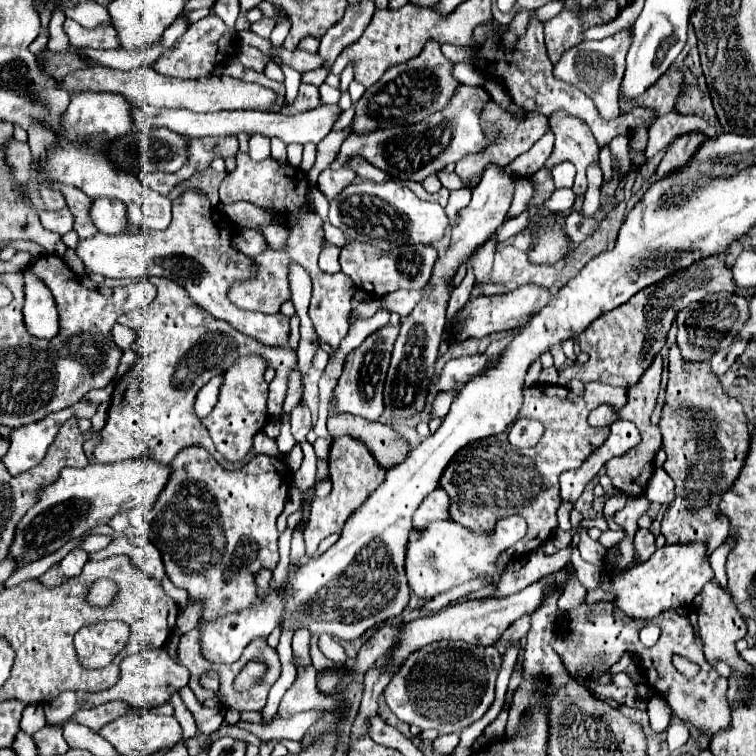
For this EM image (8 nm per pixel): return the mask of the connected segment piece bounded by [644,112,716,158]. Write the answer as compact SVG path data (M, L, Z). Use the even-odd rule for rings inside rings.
M680 112L664 114L650 126L650 132L648 132L650 138L648 138L648 146L646 146L644 156L652 158L662 148L666 148L678 134L696 132L696 130L700 130L706 136L714 136L714 132L716 132L704 120L700 120L698 116L684 116Z

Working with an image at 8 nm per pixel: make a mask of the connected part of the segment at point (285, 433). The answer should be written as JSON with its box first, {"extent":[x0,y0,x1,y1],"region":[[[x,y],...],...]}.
{"extent":[276,412,296,454],"region":[[[282,412],[280,414],[280,422],[282,422],[282,426],[280,426],[280,436],[276,438],[276,442],[278,442],[278,448],[280,448],[280,452],[282,454],[288,454],[290,450],[292,450],[292,446],[296,444],[296,440],[292,438],[292,434],[290,434],[290,418],[286,418],[286,414]]]}

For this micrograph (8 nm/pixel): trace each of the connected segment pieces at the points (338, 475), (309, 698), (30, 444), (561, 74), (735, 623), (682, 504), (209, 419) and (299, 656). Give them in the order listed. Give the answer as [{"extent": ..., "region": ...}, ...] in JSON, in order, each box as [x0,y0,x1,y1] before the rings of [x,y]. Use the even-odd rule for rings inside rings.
[{"extent":[304,434,386,558],"region":[[[350,434],[334,438],[334,442],[330,446],[328,464],[330,464],[330,480],[334,486],[326,498],[314,498],[312,500],[310,522],[304,530],[304,542],[306,542],[306,556],[308,558],[312,558],[316,554],[320,540],[324,540],[330,534],[338,534],[342,530],[350,512],[354,508],[358,508],[370,496],[370,492],[374,492],[374,488],[380,486],[380,482],[384,481],[386,473],[386,469],[375,461],[370,448],[366,446],[366,442],[362,442],[360,438],[354,438]]]},{"extent":[278,664,332,718],"region":[[[313,664],[298,668],[298,680],[288,688],[280,702],[278,716],[290,718],[306,710],[324,710],[332,706],[332,698],[316,690],[317,671]]]},{"extent":[2,400,98,470],"region":[[[86,400],[78,402],[74,408],[66,408],[42,418],[42,422],[34,422],[30,426],[22,426],[12,430],[10,448],[4,454],[2,462],[8,470],[30,470],[44,458],[48,446],[54,442],[58,428],[76,414],[78,418],[91,419],[98,406],[88,404]]]},{"extent":[554,28,632,118],"region":[[[624,28],[624,30],[604,38],[602,42],[584,40],[582,44],[574,46],[572,50],[566,50],[562,54],[562,58],[554,64],[554,76],[562,82],[568,82],[568,84],[580,88],[588,98],[592,98],[602,118],[616,118],[620,114],[618,86],[620,86],[622,74],[626,70],[626,52],[630,48],[630,34],[632,34],[632,28]]]},{"extent":[692,580,752,672],"region":[[[710,580],[702,592],[692,600],[692,606],[696,608],[698,612],[698,626],[700,626],[700,636],[702,636],[702,642],[704,642],[704,648],[706,648],[706,660],[710,664],[722,660],[726,662],[734,672],[752,672],[752,666],[746,664],[740,654],[736,652],[734,644],[736,640],[744,638],[746,636],[746,620],[742,618],[742,614],[738,612],[732,596],[728,594],[728,590],[724,590],[716,580]]]},{"extent":[660,344,752,556],"region":[[[674,344],[670,348],[668,356],[670,364],[670,380],[666,388],[666,406],[662,412],[660,420],[660,430],[664,438],[664,448],[666,448],[666,462],[664,470],[676,484],[676,498],[668,504],[668,510],[662,518],[662,536],[666,538],[666,544],[694,544],[694,542],[704,542],[706,544],[706,554],[710,556],[730,534],[730,520],[720,512],[720,500],[726,490],[732,488],[736,478],[740,476],[748,450],[750,450],[750,440],[752,432],[746,422],[746,414],[742,410],[742,404],[738,400],[730,400],[728,394],[722,390],[720,382],[710,370],[710,362],[682,362],[680,350]]]},{"extent":[201,356,268,462],"region":[[[254,356],[240,358],[224,374],[218,404],[215,405],[208,416],[201,420],[209,430],[218,452],[230,462],[244,460],[248,456],[250,448],[252,448],[254,436],[262,428],[266,428],[266,424],[268,424],[268,408],[266,408],[268,384],[264,382],[264,370],[266,370],[264,358],[254,358]]]},{"extent":[292,628,310,664],"region":[[[298,628],[294,638],[292,638],[292,648],[294,648],[294,664],[302,660],[304,664],[310,664],[310,654],[308,654],[308,638],[310,632],[306,628]]]}]

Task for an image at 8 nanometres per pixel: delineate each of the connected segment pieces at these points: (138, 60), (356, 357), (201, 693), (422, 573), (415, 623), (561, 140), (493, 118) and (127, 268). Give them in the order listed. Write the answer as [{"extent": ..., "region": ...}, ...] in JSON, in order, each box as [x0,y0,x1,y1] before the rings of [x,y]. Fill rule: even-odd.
[{"extent":[78,18,188,70],"region":[[[182,18],[178,22],[174,22],[174,26],[166,28],[164,32],[164,40],[160,44],[156,44],[154,48],[138,48],[138,50],[126,50],[126,48],[114,48],[114,50],[94,50],[94,48],[82,48],[78,50],[78,54],[84,54],[90,62],[98,64],[98,66],[106,66],[106,68],[118,68],[118,70],[134,70],[134,68],[152,68],[154,62],[160,58],[162,52],[166,52],[176,38],[188,28],[188,22]]]},{"extent":[336,324,400,422],"region":[[[392,324],[382,326],[380,330],[370,334],[356,350],[352,350],[346,356],[344,372],[342,372],[338,386],[336,386],[338,412],[350,412],[350,414],[362,416],[370,422],[376,422],[380,418],[380,414],[384,410],[384,406],[382,406],[384,378],[386,378],[386,370],[388,370],[388,364],[390,364],[394,342],[398,338],[398,330],[400,330],[400,326],[392,326]]]},{"extent":[146,446,292,712],"region":[[[202,446],[182,448],[170,462],[170,480],[158,496],[156,504],[146,512],[148,536],[158,546],[166,574],[174,586],[188,592],[188,598],[200,602],[202,616],[190,632],[180,636],[176,660],[180,666],[190,670],[188,686],[196,694],[198,702],[204,704],[208,698],[218,696],[220,704],[246,712],[260,712],[266,706],[268,692],[272,684],[280,678],[282,666],[278,650],[268,646],[266,638],[254,638],[238,662],[234,662],[234,678],[246,662],[254,656],[266,658],[270,662],[270,674],[265,674],[262,686],[254,686],[246,694],[238,694],[232,688],[234,678],[230,678],[230,666],[214,664],[202,656],[200,632],[206,624],[216,618],[242,612],[246,606],[260,604],[262,596],[256,588],[256,574],[260,570],[274,570],[278,564],[278,530],[276,518],[282,514],[290,486],[292,472],[280,458],[258,455],[240,470],[218,468],[218,462]],[[206,670],[216,670],[220,674],[220,694],[204,690],[200,686],[200,674]]]},{"extent":[406,514,526,600],"region":[[[518,514],[500,518],[490,532],[472,532],[454,520],[432,522],[424,532],[410,532],[406,554],[406,576],[410,590],[420,600],[432,600],[434,596],[456,588],[478,576],[488,576],[490,586],[498,586],[502,572],[496,568],[498,556],[522,540],[526,534],[526,520]]]},{"extent":[382,568,572,674],"region":[[[562,568],[554,574],[548,574],[544,576],[542,580],[526,586],[524,590],[512,594],[512,596],[506,596],[506,598],[482,598],[482,600],[466,600],[466,602],[460,602],[460,604],[454,604],[454,606],[448,606],[432,616],[424,616],[424,618],[418,618],[418,620],[412,620],[408,622],[398,638],[394,640],[392,648],[388,650],[390,658],[388,662],[382,666],[384,672],[388,674],[396,674],[400,670],[400,666],[406,662],[406,658],[424,648],[426,644],[432,644],[432,642],[438,642],[438,640],[462,640],[462,642],[468,642],[468,644],[474,644],[474,646],[490,646],[490,644],[496,644],[502,636],[502,632],[518,618],[526,616],[526,614],[532,614],[536,612],[544,600],[554,594],[554,592],[562,592],[562,588],[566,586],[566,582],[572,580],[572,574]]]},{"extent":[546,112,600,194],"region":[[[556,112],[550,116],[550,126],[556,136],[556,142],[552,156],[546,160],[546,166],[552,168],[558,162],[570,160],[576,166],[576,180],[572,190],[576,194],[582,194],[586,186],[586,170],[590,164],[598,162],[600,146],[592,136],[590,128],[580,118]]]},{"extent":[458,102,548,182],"region":[[[490,102],[490,106],[486,106],[482,118],[486,118],[486,134],[490,134],[490,138],[494,138],[494,144],[490,144],[482,154],[472,154],[472,156],[466,156],[462,160],[462,174],[458,174],[462,178],[462,182],[468,182],[472,176],[476,176],[488,162],[496,162],[500,166],[512,164],[512,160],[516,156],[520,156],[522,152],[530,150],[530,146],[548,128],[548,118],[546,116],[542,116],[538,112],[528,112],[526,120],[516,120],[514,116],[510,116],[508,112],[504,112],[496,102]]]},{"extent":[76,190,290,348],"region":[[[188,190],[180,198],[172,201],[172,220],[166,230],[142,230],[128,228],[124,234],[104,234],[98,232],[92,238],[80,240],[76,254],[82,258],[90,272],[102,274],[106,278],[168,278],[186,288],[190,298],[206,308],[214,318],[230,322],[238,332],[274,348],[288,346],[290,340],[290,318],[282,312],[262,314],[250,312],[234,306],[228,300],[228,284],[246,282],[256,276],[256,264],[250,256],[242,254],[232,244],[232,224],[220,226],[220,212],[214,208],[202,192]]]}]

